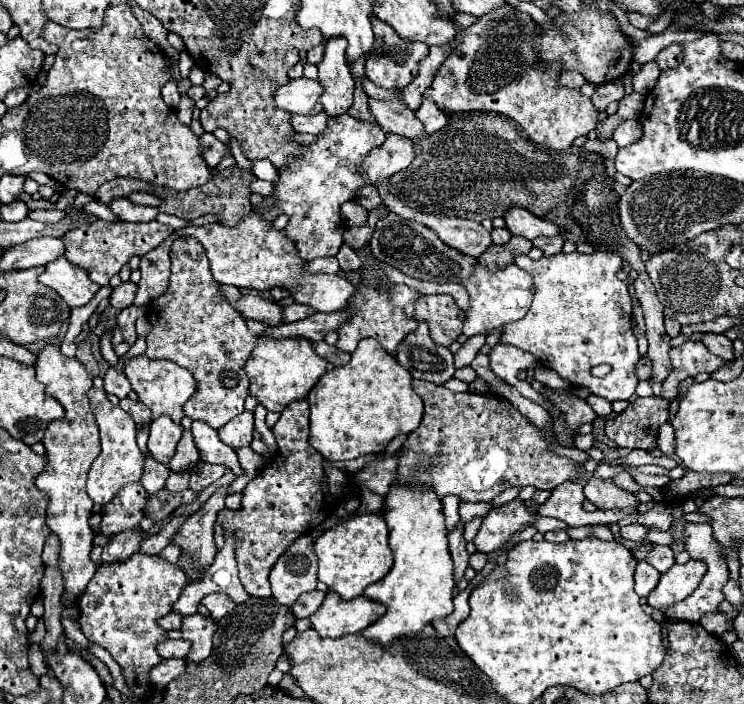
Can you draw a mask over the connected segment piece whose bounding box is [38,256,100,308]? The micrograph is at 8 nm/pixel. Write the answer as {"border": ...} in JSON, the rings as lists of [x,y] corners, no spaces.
{"border":[[[58,256],[56,260],[48,262],[44,274],[38,280],[44,286],[56,290],[70,308],[88,304],[100,290],[100,286],[90,280],[84,268],[70,264],[64,256]]]}

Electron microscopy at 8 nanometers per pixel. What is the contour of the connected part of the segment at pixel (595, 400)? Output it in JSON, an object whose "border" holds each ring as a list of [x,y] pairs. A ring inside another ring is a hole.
{"border":[[[588,396],[586,402],[590,404],[590,408],[598,414],[598,416],[608,416],[612,412],[612,404],[608,400],[602,400],[600,396]]]}

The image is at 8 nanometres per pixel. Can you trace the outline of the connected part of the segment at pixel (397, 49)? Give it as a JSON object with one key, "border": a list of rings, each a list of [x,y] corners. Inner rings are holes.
{"border":[[[374,18],[374,32],[384,38],[384,52],[378,60],[366,60],[364,70],[380,88],[406,88],[418,72],[418,62],[426,56],[428,48],[422,42],[406,42],[382,20]]]}

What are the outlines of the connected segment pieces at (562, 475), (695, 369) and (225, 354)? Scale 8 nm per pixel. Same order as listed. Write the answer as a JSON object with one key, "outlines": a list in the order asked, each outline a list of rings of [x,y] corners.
{"outlines":[[[[412,380],[412,390],[424,402],[424,418],[396,452],[398,484],[426,484],[438,498],[454,494],[464,502],[490,502],[508,486],[554,490],[558,484],[578,478],[570,458],[548,452],[554,434],[532,426],[506,398],[458,394],[424,380]]],[[[686,340],[684,344],[672,348],[670,362],[672,362],[672,372],[662,382],[662,394],[660,394],[660,398],[664,400],[674,400],[678,396],[678,384],[682,380],[696,376],[700,372],[712,374],[726,364],[720,356],[708,352],[708,348],[698,340]]],[[[180,238],[172,246],[172,276],[168,290],[152,300],[148,304],[146,318],[152,324],[150,334],[146,336],[148,348],[146,356],[154,360],[170,360],[180,364],[182,368],[190,370],[196,380],[196,392],[190,396],[190,400],[184,404],[184,412],[190,420],[202,420],[212,428],[222,428],[228,420],[244,412],[244,398],[248,396],[248,376],[244,370],[244,364],[254,348],[256,336],[250,334],[246,328],[246,320],[234,312],[226,302],[224,294],[218,290],[218,282],[210,274],[208,258],[204,254],[204,248],[194,238]]]]}

